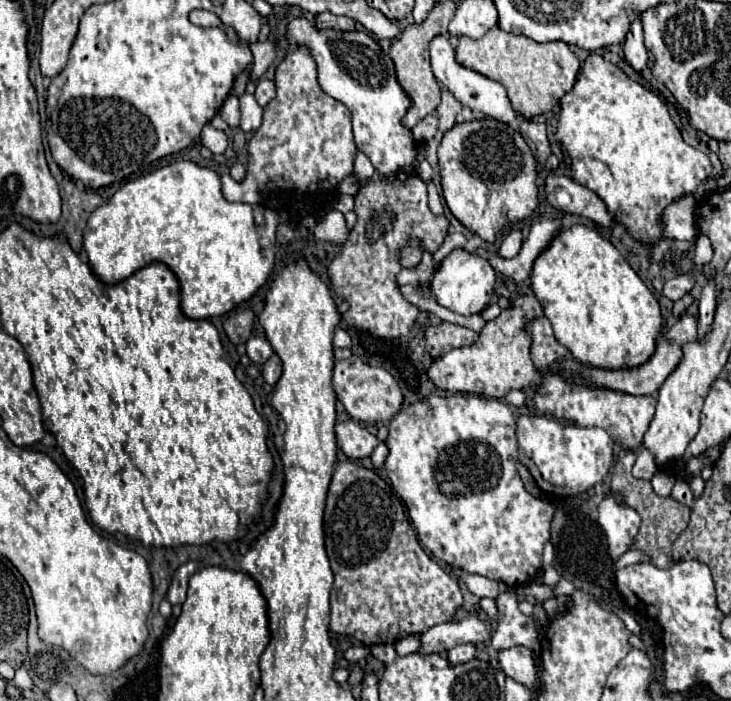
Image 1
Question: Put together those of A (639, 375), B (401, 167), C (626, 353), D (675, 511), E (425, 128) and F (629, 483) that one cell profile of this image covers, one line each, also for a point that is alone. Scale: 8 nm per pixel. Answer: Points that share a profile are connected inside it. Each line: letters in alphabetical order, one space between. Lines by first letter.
A
B
C
D F
E

